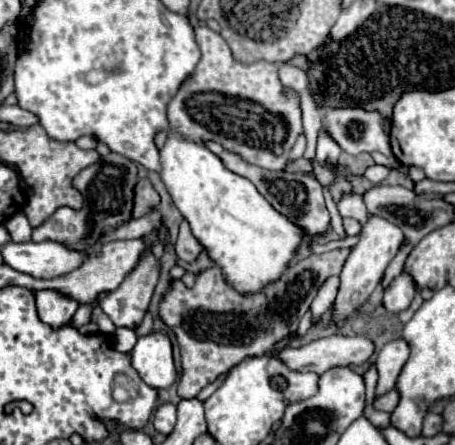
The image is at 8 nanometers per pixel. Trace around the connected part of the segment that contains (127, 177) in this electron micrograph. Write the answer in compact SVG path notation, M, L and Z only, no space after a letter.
M110 153L106 157L100 157L98 163L86 167L74 177L74 187L84 195L84 207L80 211L74 211L70 207L60 207L44 225L36 227L32 233L32 241L60 241L68 247L92 253L98 247L100 233L106 227L118 227L126 221L130 221L130 209L132 209L132 189L138 181L136 175L136 163L130 159Z

